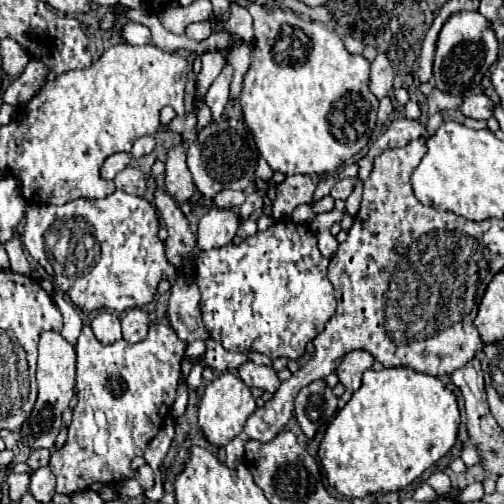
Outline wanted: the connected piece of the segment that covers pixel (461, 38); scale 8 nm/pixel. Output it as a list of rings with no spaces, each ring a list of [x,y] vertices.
[[[456,11],[442,25],[436,41],[434,85],[440,91],[464,95],[474,89],[498,57],[498,41],[492,23],[480,11]]]

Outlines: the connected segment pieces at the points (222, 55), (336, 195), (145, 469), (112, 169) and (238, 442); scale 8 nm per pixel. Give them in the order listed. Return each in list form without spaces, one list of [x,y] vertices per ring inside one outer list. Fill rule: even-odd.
[[[230,33],[230,41],[232,41],[232,43],[230,43],[228,47],[218,49],[218,51],[206,51],[206,53],[202,55],[202,69],[200,69],[198,77],[196,77],[196,89],[194,89],[194,97],[196,97],[196,99],[204,101],[210,85],[212,85],[214,79],[220,75],[222,67],[228,63],[228,53],[232,51],[234,43],[240,41],[240,35]]]
[[[350,177],[350,179],[342,179],[342,181],[338,181],[338,183],[334,185],[334,189],[330,191],[330,197],[332,197],[332,199],[342,199],[342,201],[346,201],[348,195],[352,193],[352,187],[354,187],[354,179],[352,179],[352,177]]]
[[[142,465],[142,467],[136,471],[134,479],[140,483],[142,489],[150,489],[150,487],[154,487],[154,475],[152,475],[152,469],[150,469],[148,465]]]
[[[114,153],[100,167],[100,175],[106,175],[106,177],[112,177],[114,179],[124,167],[128,167],[128,161],[130,161],[128,153]]]
[[[234,437],[228,445],[224,445],[224,453],[226,453],[226,465],[234,469],[234,465],[244,459],[244,439]]]

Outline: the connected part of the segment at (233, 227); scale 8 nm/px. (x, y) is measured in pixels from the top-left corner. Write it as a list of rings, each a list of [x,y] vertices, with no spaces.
[[[212,207],[198,223],[196,245],[202,251],[228,245],[240,227],[240,217],[234,209]]]

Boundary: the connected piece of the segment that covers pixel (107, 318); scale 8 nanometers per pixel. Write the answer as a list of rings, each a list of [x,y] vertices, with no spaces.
[[[100,311],[92,323],[90,323],[96,339],[100,343],[114,343],[118,339],[122,339],[122,331],[120,331],[120,317],[116,313],[110,311]]]

